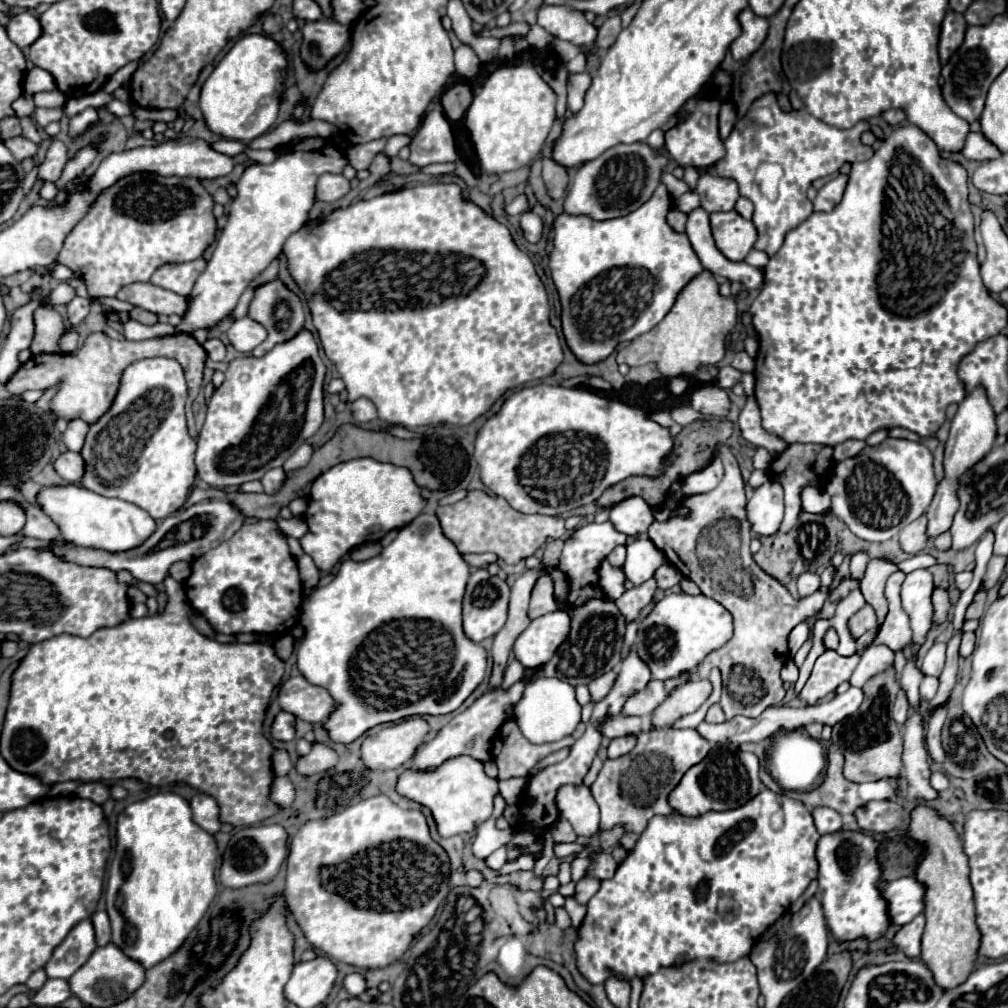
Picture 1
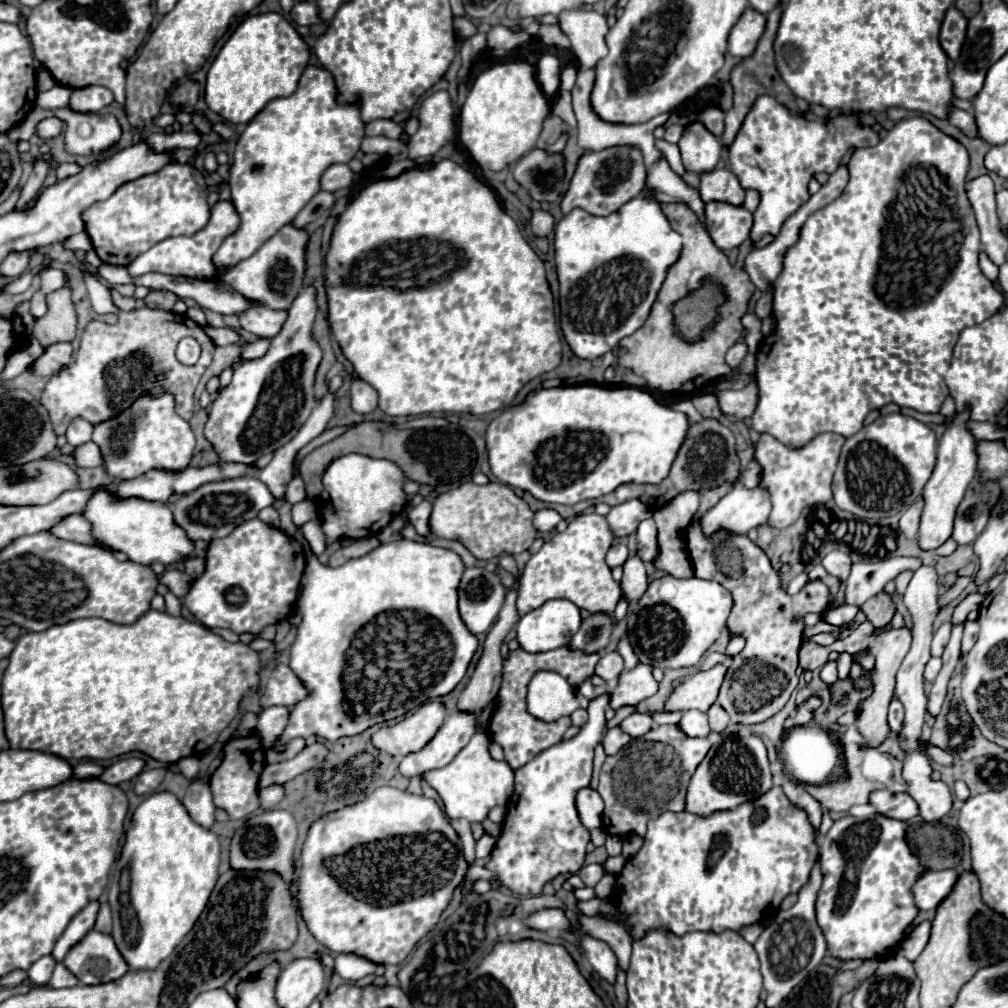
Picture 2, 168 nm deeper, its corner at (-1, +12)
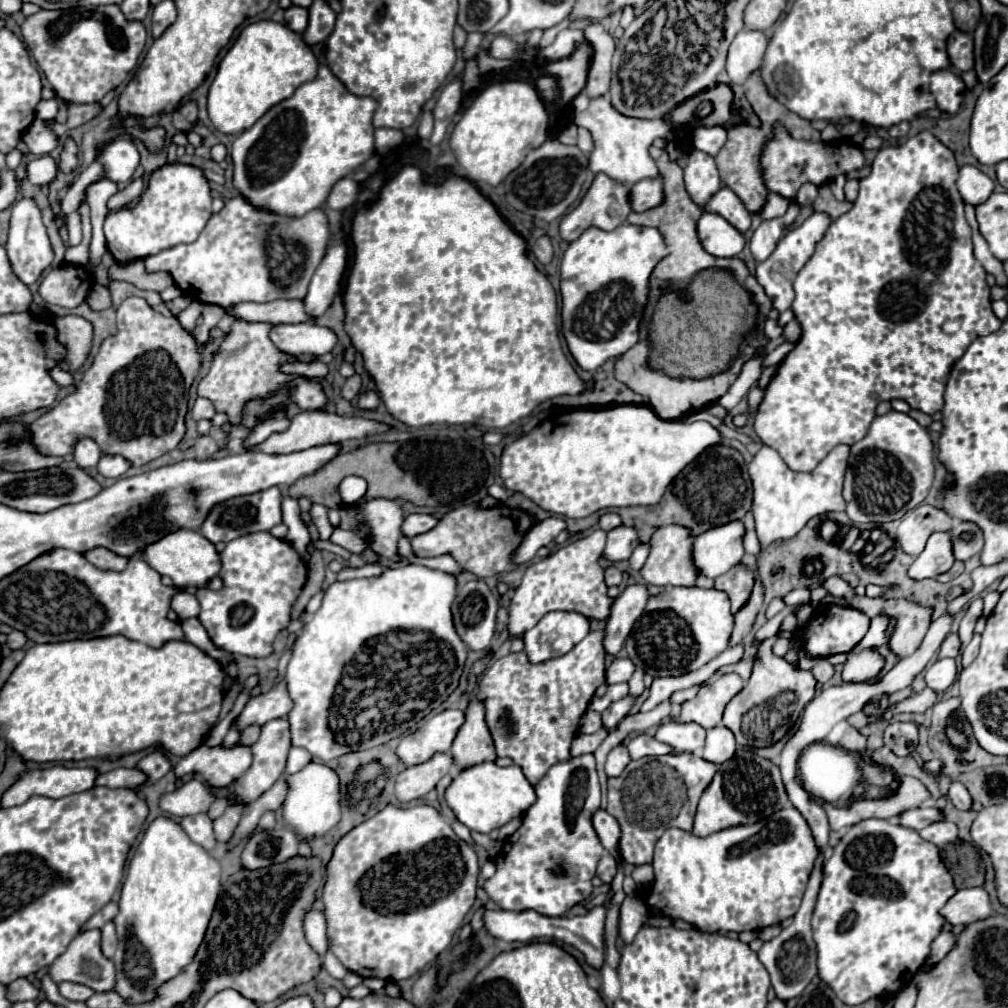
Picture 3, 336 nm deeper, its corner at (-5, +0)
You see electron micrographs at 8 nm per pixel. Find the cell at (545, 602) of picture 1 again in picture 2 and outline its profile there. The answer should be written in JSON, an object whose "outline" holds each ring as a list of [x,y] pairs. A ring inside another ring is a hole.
{"outline":[[[579,514],[575,516],[567,530],[557,532],[537,554],[531,554],[517,590],[517,612],[525,616],[527,612],[539,608],[547,600],[565,598],[577,608],[591,614],[607,612],[611,614],[621,600],[621,588],[611,576],[611,568],[605,564],[605,554],[613,544],[613,534],[609,532],[605,516],[599,514]]]}

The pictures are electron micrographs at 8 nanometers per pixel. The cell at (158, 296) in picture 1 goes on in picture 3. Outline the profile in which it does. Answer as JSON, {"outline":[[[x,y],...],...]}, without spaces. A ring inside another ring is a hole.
{"outline":[[[273,300],[267,304],[233,304],[225,308],[225,312],[239,320],[253,322],[267,322],[267,324],[289,324],[289,322],[309,322],[309,316],[303,310],[301,300]]]}

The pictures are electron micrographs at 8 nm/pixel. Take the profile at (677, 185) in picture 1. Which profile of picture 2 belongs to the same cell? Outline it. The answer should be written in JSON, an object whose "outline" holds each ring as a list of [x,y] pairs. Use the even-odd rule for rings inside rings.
{"outline":[[[581,68],[579,74],[577,74],[577,84],[573,88],[573,110],[575,110],[575,116],[577,116],[577,122],[579,122],[579,146],[583,150],[591,150],[591,152],[599,152],[599,150],[605,150],[605,148],[611,148],[611,146],[633,146],[637,150],[641,150],[643,154],[643,160],[645,160],[645,166],[651,166],[653,160],[657,160],[657,156],[661,156],[661,152],[655,148],[655,128],[663,126],[667,120],[669,120],[669,114],[659,114],[655,116],[653,120],[645,122],[645,124],[613,124],[613,122],[603,122],[593,106],[591,106],[591,90],[593,90],[593,82],[595,82],[595,72],[593,70],[587,70],[587,68]]]}

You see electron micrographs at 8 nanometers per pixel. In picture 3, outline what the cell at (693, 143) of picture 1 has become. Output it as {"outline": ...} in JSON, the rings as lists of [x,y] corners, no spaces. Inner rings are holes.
{"outline":[[[697,150],[689,154],[689,164],[685,168],[685,186],[699,206],[703,206],[721,188],[719,170],[713,156],[705,156],[705,152]]]}

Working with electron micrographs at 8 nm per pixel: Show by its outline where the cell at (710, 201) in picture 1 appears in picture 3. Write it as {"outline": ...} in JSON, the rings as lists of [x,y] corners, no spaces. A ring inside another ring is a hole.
{"outline":[[[723,186],[717,194],[711,196],[711,200],[705,204],[705,212],[717,212],[717,214],[721,214],[739,232],[747,232],[749,226],[751,226],[751,216],[747,212],[745,204],[727,186]]]}

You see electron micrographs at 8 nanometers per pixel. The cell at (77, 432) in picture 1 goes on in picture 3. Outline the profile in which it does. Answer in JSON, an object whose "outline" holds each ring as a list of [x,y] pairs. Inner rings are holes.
{"outline":[[[85,438],[85,440],[77,442],[73,456],[75,456],[75,462],[79,468],[93,468],[101,458],[101,450],[93,440]]]}

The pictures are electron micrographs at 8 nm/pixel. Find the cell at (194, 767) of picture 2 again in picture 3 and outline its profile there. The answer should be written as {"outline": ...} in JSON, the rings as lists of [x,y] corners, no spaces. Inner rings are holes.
{"outline":[[[191,778],[181,788],[177,788],[171,794],[165,794],[161,798],[161,810],[183,818],[183,816],[207,812],[213,800],[215,800],[215,796],[213,796],[211,788],[205,782]]]}

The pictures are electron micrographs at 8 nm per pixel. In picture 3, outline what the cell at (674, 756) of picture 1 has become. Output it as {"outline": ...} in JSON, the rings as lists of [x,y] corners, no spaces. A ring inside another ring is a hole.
{"outline":[[[673,752],[669,756],[631,760],[621,776],[609,778],[607,812],[617,818],[621,826],[621,858],[633,866],[647,864],[653,860],[655,842],[667,828],[681,828],[691,832],[699,796],[709,786],[715,770],[715,764],[701,760],[697,754]]]}

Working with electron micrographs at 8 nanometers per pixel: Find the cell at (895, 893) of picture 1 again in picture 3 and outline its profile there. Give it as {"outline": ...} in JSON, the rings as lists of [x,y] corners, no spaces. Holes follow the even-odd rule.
{"outline":[[[963,888],[957,890],[945,908],[941,908],[941,916],[953,926],[969,924],[981,918],[991,916],[993,910],[989,906],[989,896],[983,888]]]}

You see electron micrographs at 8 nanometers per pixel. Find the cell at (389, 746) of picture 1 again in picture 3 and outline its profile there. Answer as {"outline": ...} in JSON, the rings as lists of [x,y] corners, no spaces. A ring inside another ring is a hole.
{"outline":[[[443,710],[443,714],[439,712],[399,742],[397,756],[405,766],[415,766],[427,762],[435,752],[447,752],[463,720],[465,718],[461,710]]]}

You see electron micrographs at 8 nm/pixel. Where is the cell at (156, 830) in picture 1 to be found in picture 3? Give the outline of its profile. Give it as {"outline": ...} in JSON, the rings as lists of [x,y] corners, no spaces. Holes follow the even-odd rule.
{"outline":[[[155,818],[129,862],[119,914],[113,920],[119,938],[113,956],[117,968],[115,992],[129,1002],[147,1002],[155,996],[159,984],[177,976],[203,942],[219,890],[221,864],[205,848],[191,842],[175,820]]]}

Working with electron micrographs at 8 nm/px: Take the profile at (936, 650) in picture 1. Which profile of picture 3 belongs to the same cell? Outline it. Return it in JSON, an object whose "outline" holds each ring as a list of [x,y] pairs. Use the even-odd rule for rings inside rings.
{"outline":[[[949,634],[939,648],[939,658],[955,658],[955,656],[959,656],[959,638],[957,634]]]}

